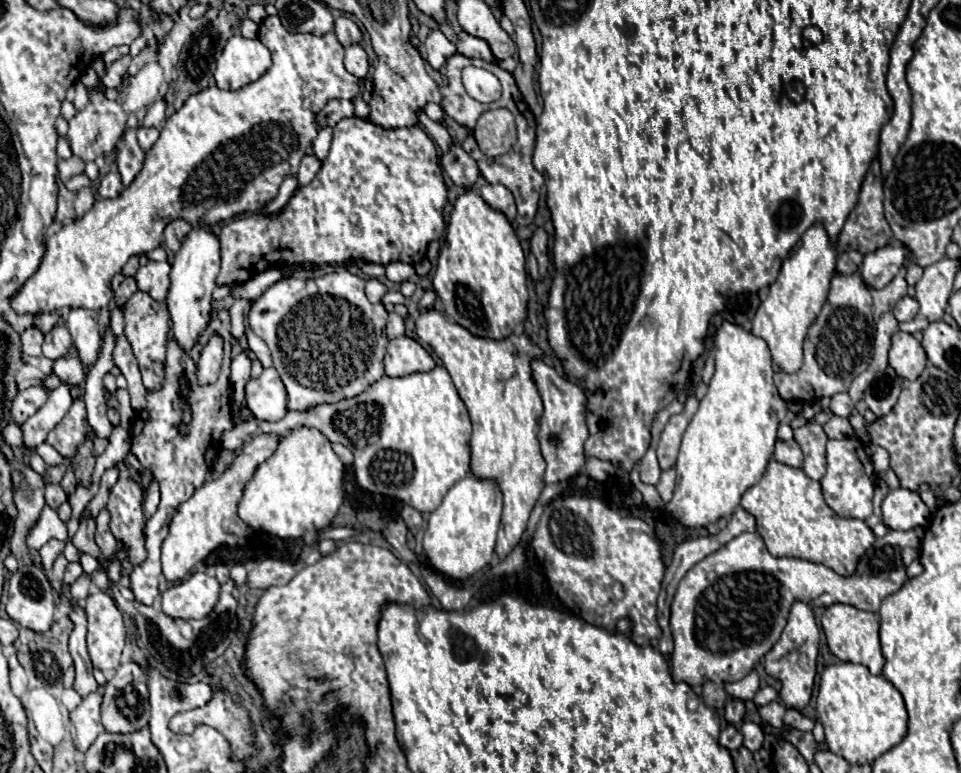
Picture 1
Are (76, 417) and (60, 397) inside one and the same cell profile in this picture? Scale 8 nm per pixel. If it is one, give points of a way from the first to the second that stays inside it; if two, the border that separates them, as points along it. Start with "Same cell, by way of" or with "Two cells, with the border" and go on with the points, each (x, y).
Two cells, with the border (45, 442), (48, 433), (51, 433), (52, 429), (55, 429), (56, 425), (66, 416), (73, 400)

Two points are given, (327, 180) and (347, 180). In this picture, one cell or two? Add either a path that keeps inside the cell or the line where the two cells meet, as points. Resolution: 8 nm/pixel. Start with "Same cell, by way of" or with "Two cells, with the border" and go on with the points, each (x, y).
Same cell, by way of (331, 188), (344, 185)

